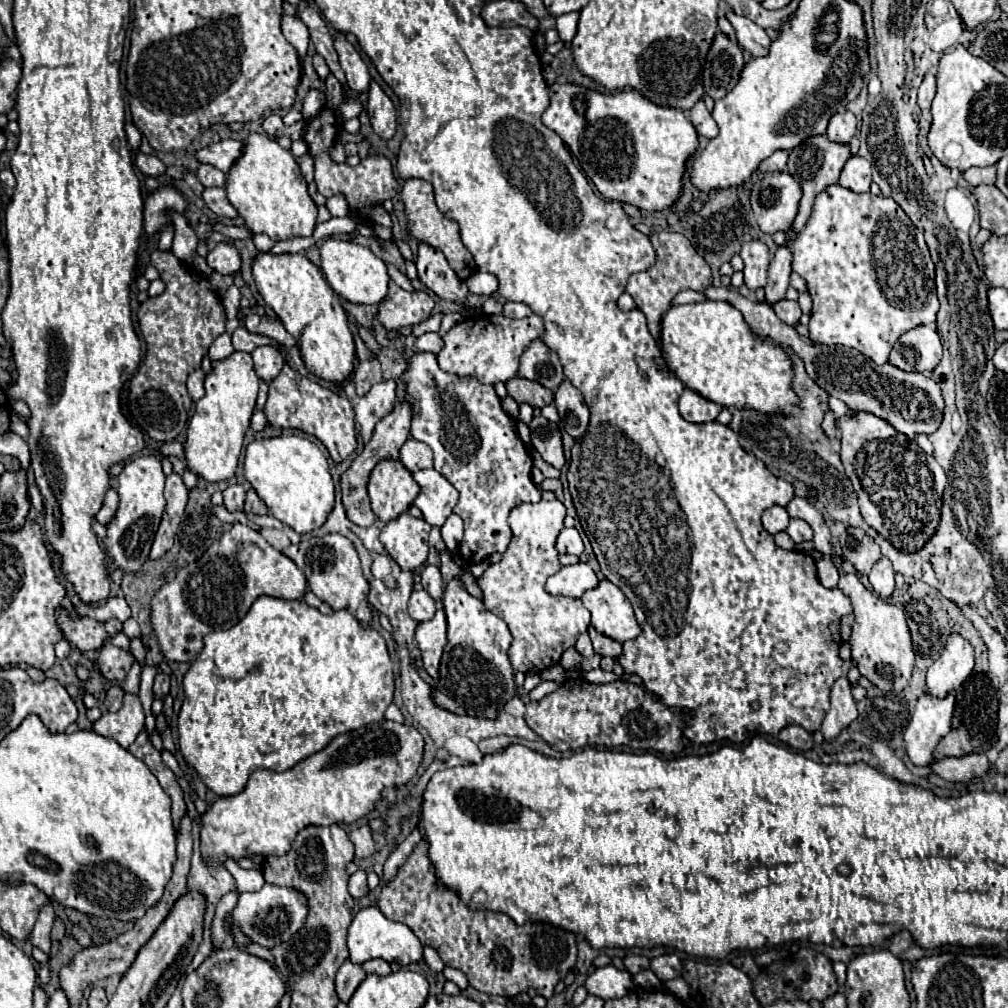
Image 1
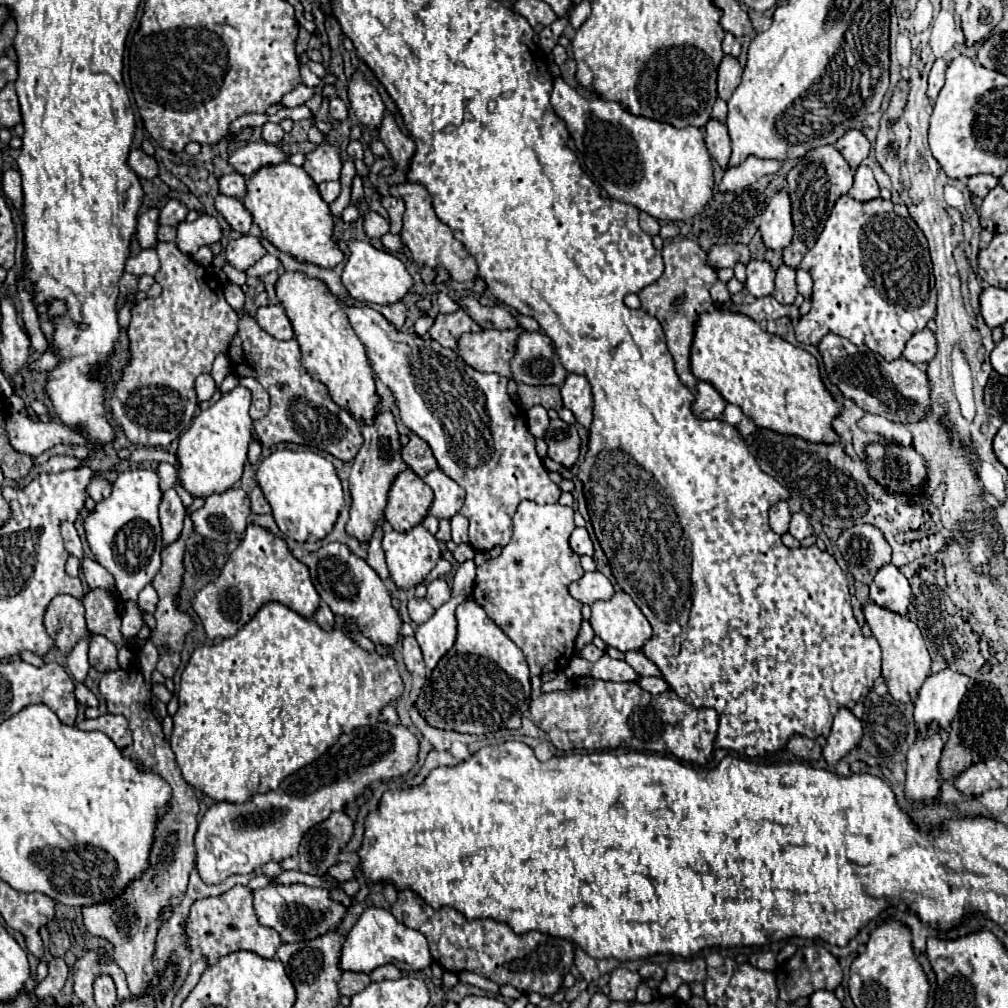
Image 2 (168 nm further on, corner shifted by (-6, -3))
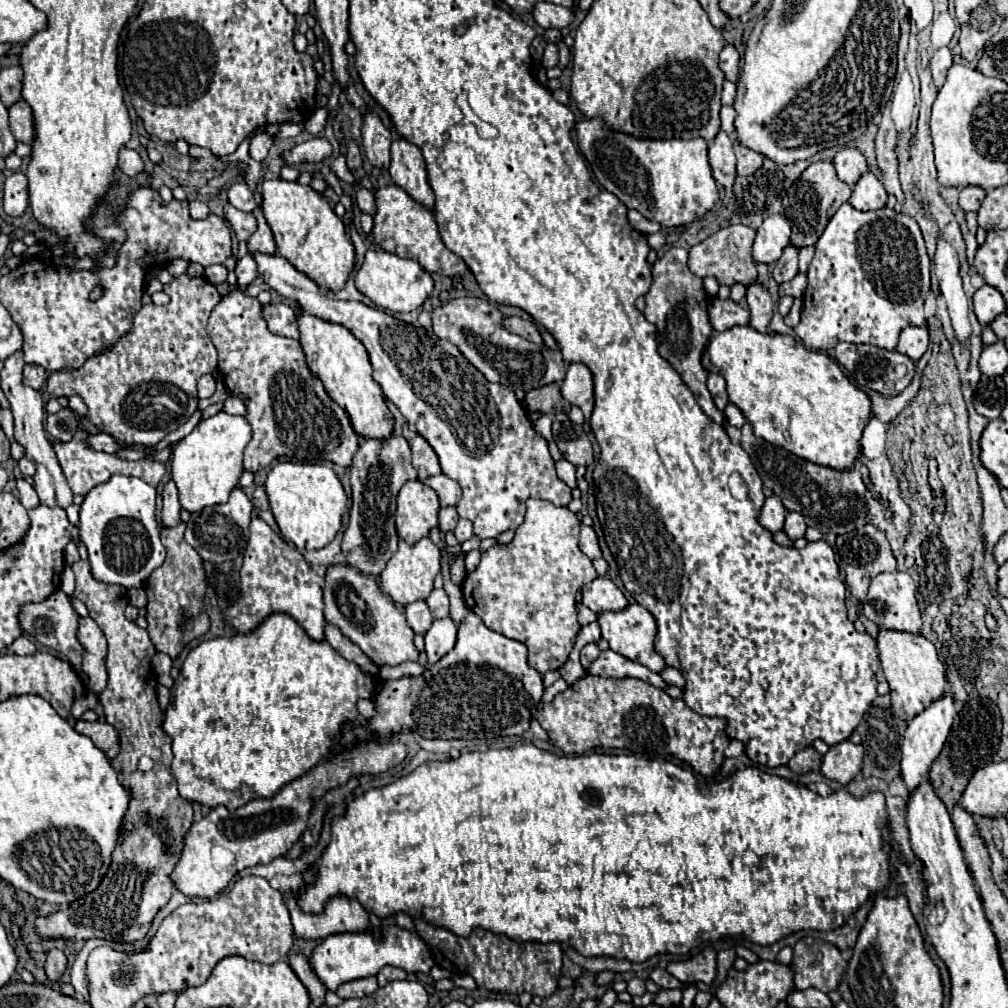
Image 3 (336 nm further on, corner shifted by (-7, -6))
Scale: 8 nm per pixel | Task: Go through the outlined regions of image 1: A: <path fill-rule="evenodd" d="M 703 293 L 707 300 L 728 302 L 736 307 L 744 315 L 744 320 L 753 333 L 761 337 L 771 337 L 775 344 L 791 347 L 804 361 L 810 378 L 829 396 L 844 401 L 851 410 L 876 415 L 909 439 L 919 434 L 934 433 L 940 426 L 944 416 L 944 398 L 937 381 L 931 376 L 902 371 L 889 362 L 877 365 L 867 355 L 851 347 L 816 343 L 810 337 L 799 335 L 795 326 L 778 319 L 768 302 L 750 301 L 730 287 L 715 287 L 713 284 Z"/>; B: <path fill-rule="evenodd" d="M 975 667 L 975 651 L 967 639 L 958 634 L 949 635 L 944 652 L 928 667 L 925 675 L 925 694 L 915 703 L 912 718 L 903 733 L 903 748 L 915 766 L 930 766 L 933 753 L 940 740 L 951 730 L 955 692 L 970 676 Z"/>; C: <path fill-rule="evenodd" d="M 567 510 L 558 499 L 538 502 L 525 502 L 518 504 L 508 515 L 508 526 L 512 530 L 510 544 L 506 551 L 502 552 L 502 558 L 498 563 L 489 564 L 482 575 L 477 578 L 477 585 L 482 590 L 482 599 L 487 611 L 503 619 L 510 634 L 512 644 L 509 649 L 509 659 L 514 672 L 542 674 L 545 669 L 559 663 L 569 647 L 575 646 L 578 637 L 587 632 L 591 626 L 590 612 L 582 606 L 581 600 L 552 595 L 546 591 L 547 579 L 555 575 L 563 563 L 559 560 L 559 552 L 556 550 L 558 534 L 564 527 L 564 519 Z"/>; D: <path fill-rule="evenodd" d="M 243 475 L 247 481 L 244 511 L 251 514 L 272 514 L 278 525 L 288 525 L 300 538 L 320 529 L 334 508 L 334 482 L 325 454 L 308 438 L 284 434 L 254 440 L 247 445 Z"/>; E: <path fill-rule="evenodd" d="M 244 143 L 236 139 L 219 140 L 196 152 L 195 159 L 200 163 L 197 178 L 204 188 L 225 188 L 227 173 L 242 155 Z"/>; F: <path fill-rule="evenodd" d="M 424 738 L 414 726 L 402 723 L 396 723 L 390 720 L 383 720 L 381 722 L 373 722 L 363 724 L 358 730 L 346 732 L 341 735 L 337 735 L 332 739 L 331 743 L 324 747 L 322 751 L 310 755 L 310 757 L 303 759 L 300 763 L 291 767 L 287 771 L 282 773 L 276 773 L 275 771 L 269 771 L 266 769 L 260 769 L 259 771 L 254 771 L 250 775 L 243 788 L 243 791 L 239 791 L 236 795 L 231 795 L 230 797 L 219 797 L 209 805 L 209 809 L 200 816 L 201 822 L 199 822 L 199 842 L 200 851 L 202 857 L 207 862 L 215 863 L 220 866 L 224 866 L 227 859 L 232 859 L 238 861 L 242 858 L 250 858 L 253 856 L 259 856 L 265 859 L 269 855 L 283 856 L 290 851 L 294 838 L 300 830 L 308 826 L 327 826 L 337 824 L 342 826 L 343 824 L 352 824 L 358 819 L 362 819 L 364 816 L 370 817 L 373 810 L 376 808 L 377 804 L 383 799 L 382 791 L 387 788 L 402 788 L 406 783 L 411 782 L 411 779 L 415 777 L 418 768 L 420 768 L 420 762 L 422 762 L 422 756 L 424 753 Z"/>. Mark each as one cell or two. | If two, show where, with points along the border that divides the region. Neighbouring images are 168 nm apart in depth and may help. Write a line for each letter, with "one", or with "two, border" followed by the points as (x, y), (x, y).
A: one
B: two, border (954, 692), (948, 693), (943, 698), (934, 697), (926, 693)
C: one
D: two, border (248, 487), (250, 486), (253, 489), (268, 511)
E: two, border (200, 164), (211, 164), (226, 174)
F: one

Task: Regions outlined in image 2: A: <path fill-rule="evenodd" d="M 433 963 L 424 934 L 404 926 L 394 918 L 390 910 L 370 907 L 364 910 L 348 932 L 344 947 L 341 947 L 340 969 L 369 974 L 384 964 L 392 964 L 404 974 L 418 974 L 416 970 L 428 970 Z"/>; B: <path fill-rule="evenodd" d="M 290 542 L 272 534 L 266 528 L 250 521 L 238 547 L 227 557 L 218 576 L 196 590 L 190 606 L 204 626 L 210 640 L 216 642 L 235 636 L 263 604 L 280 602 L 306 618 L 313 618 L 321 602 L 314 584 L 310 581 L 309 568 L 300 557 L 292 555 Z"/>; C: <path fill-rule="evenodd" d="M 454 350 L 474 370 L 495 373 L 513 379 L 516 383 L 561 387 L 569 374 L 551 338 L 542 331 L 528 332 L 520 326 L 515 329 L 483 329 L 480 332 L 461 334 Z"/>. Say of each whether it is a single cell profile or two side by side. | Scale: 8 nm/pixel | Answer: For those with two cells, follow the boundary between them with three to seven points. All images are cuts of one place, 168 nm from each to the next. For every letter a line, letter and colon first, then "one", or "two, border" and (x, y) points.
A: one
B: one
C: two, border (527, 331), (516, 340), (515, 353), (510, 362), (513, 378)

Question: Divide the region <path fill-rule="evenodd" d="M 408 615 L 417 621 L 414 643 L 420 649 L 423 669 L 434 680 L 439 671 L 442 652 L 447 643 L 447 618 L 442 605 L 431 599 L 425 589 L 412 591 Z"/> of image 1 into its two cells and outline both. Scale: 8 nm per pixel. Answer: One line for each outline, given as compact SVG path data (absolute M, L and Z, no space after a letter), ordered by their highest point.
M425 589L421 591L412 591L408 601L408 615L420 623L422 621L430 620L434 617L438 604L431 599Z
M442 605L437 606L432 619L418 623L414 643L422 653L423 669L428 679L434 680L438 675L440 659L447 643L447 618Z

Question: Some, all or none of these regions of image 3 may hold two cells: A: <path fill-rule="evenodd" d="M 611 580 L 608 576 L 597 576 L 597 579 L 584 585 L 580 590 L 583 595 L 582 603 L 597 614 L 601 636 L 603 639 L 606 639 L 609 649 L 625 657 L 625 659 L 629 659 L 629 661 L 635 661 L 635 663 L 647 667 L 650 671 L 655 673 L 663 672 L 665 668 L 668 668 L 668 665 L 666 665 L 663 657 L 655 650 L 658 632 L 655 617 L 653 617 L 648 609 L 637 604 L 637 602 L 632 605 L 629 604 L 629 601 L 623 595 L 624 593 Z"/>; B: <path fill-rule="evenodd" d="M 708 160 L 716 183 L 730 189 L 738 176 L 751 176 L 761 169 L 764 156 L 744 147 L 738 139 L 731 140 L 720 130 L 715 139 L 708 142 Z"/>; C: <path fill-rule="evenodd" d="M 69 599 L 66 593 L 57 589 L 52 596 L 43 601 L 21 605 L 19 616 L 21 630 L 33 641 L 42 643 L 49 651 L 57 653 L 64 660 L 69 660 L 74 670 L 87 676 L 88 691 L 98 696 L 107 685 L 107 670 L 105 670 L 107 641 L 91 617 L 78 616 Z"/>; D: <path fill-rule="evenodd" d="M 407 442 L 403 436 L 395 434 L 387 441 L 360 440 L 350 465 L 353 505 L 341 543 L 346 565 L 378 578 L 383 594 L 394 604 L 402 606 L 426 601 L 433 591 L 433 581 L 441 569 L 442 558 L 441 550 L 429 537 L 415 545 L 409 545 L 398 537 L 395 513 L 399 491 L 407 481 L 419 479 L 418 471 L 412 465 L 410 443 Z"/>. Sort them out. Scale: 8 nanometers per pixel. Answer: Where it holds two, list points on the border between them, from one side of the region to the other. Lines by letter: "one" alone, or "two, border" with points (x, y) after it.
A: two, border (630, 604), (620, 610), (601, 612), (597, 615)
B: two, border (734, 140), (732, 146), (736, 158), (735, 172), (737, 176)
C: two, border (78, 616), (76, 638), (82, 649), (79, 670)
D: two, border (400, 540), (397, 543), (396, 550), (387, 561), (381, 574), (377, 577)

